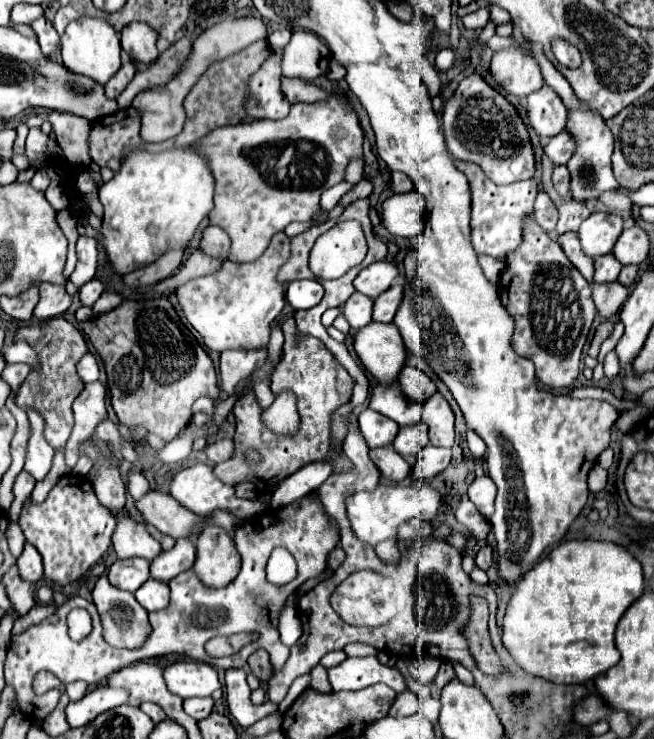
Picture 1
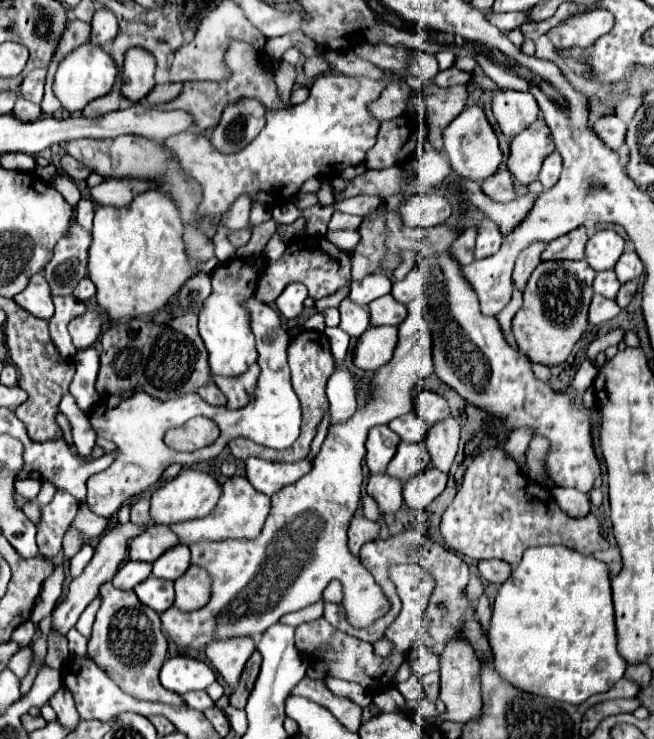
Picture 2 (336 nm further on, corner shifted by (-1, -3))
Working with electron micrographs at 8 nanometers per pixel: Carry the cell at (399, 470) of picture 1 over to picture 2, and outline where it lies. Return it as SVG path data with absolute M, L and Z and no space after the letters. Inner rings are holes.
M386 473L372 475L366 485L366 491L378 503L380 515L396 513L402 505L402 483Z

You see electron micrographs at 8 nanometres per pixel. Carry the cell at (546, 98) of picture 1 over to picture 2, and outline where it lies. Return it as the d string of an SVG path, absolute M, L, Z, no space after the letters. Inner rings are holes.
M540 117L538 123L530 125L522 135L516 135L510 143L508 169L520 185L530 185L540 171L542 161L554 151L550 129Z

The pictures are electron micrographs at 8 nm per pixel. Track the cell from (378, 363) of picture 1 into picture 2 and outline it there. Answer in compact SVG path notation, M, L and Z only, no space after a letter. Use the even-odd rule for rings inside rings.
M395 326L370 327L354 347L354 367L362 371L378 371L392 359L396 341L398 331Z

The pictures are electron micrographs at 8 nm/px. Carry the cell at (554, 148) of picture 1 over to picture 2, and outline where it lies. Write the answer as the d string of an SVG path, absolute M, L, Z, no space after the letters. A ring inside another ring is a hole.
M554 151L542 165L542 171L540 171L540 181L544 185L544 189L550 189L556 185L556 181L560 179L560 171L562 171L562 159L560 155Z

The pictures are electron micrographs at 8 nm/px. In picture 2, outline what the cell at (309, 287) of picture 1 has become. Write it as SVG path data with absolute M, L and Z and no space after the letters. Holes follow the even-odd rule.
M290 283L280 297L276 299L276 309L286 319L296 319L304 309L304 299L308 297L308 291L302 283Z

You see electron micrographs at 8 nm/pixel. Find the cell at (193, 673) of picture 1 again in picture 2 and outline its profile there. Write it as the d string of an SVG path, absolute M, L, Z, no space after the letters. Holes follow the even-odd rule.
M186 655L170 657L168 661L164 661L164 667L160 671L160 683L178 695L196 689L206 689L214 681L216 675L204 661Z

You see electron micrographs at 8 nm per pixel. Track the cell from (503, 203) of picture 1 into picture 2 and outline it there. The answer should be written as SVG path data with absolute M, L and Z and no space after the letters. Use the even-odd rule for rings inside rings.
M482 219L480 221L480 233L476 237L476 247L474 247L474 257L482 259L482 257L490 257L498 251L498 247L502 245L502 233L498 229L496 223L492 223L490 219Z

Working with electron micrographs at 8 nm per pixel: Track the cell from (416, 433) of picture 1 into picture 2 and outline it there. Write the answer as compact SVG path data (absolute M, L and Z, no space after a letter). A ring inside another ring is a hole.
M400 443L394 459L390 461L386 473L396 477L398 481L406 483L414 475L420 475L430 463L430 455L422 443Z

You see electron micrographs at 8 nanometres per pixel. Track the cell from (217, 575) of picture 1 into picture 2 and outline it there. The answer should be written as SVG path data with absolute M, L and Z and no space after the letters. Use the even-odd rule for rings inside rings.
M190 565L188 571L174 583L174 591L174 607L180 611L200 609L210 599L210 575L202 567Z

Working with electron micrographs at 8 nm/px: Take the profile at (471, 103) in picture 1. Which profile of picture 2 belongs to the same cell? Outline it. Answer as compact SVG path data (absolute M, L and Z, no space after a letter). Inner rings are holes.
M466 107L446 129L444 129L444 153L456 175L482 183L500 169L502 151L498 147L498 137L488 123L480 107Z

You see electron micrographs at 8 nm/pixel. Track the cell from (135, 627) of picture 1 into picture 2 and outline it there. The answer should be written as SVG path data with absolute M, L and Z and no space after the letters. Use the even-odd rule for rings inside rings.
M112 583L100 587L102 605L96 613L92 635L88 639L88 655L110 675L110 679L128 695L140 701L160 701L168 705L184 705L178 693L164 689L158 681L160 667L166 659L168 641L160 627L160 615L142 605L134 591L116 589Z

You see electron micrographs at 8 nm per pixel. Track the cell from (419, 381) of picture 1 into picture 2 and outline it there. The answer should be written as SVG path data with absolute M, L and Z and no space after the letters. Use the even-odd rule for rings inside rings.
M420 391L420 393L413 399L414 411L419 418L432 427L434 423L448 419L450 417L450 407L446 403L446 399L442 399L438 393L434 391Z

